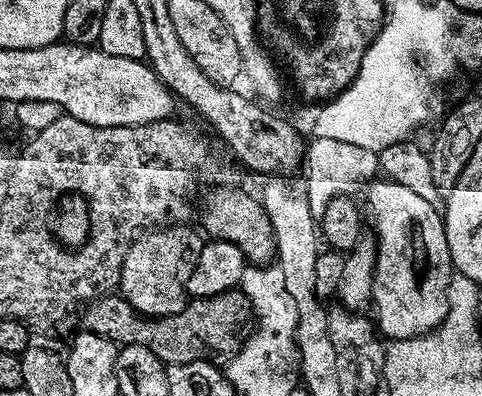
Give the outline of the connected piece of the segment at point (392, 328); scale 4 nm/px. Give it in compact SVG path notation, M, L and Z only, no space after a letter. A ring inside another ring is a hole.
M376 178L364 192L362 212L372 223L376 242L376 269L372 282L371 307L376 308L374 323L381 337L389 341L409 340L424 336L444 321L448 313L448 286L454 274L450 246L446 242L443 215L432 208L430 202L420 198L405 186L387 178Z

